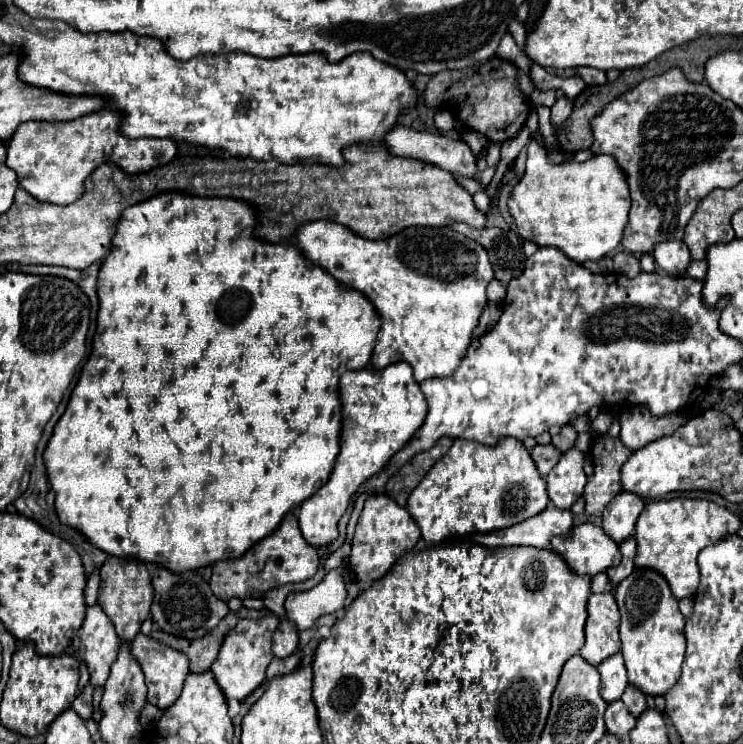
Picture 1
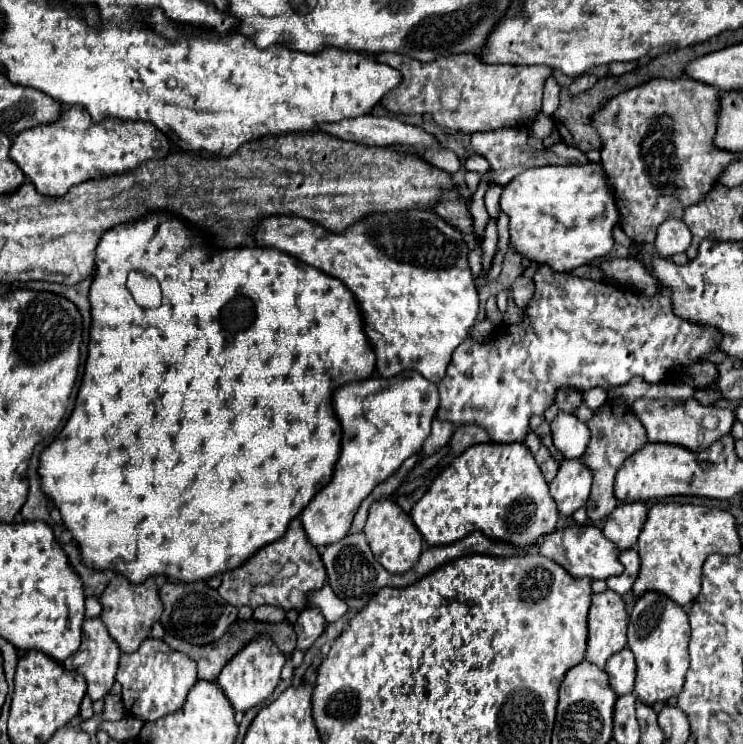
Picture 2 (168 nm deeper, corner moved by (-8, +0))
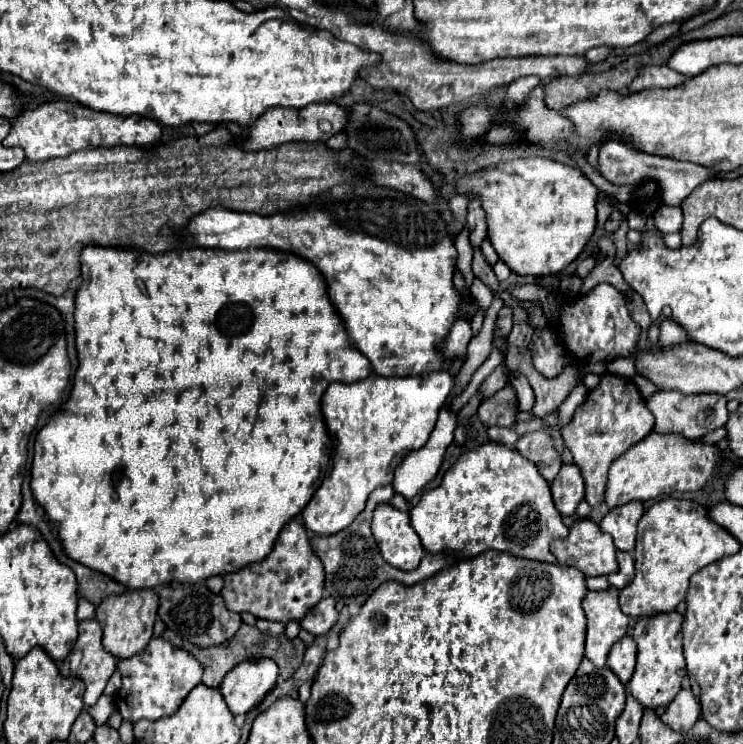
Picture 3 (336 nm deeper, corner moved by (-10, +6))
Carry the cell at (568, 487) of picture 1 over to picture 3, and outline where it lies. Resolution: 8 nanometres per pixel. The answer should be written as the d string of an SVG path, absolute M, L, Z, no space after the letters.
M563 464L557 478L551 482L551 494L557 510L571 516L579 502L585 498L585 482L575 464Z

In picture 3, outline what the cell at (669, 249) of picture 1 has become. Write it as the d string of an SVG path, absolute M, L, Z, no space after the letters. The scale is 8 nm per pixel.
M661 204L661 206L653 212L653 222L655 222L657 230L659 230L659 232L663 232L663 234L679 232L679 230L681 230L681 224L683 224L681 208Z

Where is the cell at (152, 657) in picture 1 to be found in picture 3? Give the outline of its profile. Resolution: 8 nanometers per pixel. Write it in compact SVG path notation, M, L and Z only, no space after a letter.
M153 638L141 654L119 660L117 670L123 676L123 686L117 694L117 710L121 718L131 724L141 718L159 720L171 716L185 696L201 682L203 674L203 668L199 668L199 662L189 652L175 648L163 638Z

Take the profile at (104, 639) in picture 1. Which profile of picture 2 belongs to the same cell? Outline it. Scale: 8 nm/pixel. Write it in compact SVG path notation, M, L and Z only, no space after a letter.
M87 618L83 624L83 648L89 650L89 660L77 670L87 680L91 700L101 700L109 694L119 666L121 650L109 636L101 618Z

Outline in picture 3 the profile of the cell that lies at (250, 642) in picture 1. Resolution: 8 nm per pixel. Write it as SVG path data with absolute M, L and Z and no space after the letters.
M245 660L237 664L237 668L227 672L219 690L225 696L227 708L233 716L247 714L273 690L277 676L279 670L273 660Z

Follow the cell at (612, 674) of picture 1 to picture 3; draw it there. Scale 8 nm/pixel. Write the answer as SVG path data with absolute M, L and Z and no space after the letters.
M623 636L623 640L615 642L609 656L607 666L619 676L623 684L627 684L635 670L635 658L637 658L637 644L631 636Z

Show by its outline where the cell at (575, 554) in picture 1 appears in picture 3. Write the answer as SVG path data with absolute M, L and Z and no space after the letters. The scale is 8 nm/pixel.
M577 520L565 540L551 544L551 552L561 566L573 566L587 578L607 576L617 570L617 548L611 536L603 534L593 520Z

